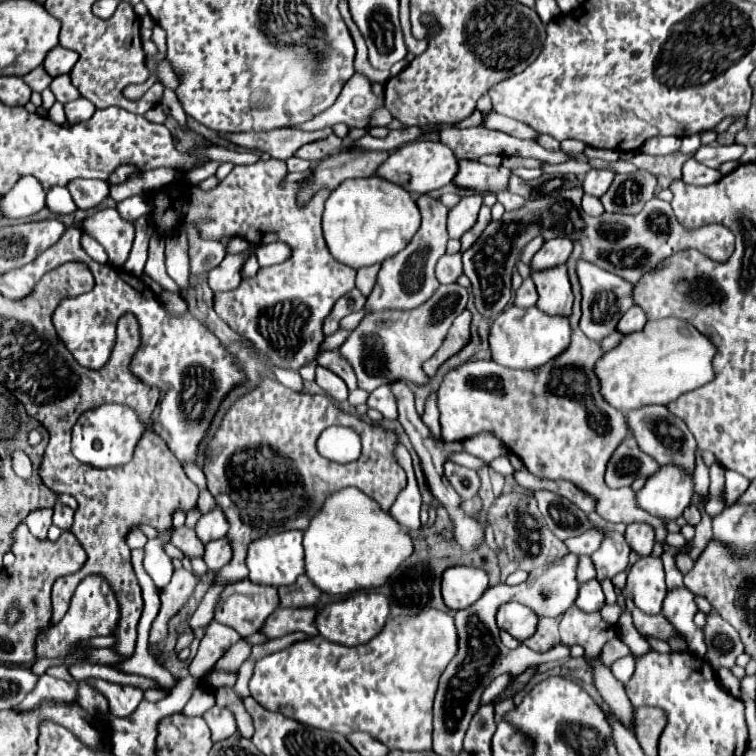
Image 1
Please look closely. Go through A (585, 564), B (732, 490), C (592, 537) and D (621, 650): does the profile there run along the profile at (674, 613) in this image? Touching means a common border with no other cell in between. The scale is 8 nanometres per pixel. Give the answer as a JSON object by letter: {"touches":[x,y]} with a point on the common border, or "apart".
{"A":"apart","B":"apart","C":"apart","D":"apart"}

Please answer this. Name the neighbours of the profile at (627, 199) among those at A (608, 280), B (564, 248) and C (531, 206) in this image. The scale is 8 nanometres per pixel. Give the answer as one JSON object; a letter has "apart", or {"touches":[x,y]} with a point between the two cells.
{"A":"apart","B":"apart","C":{"touches":[630,213]}}

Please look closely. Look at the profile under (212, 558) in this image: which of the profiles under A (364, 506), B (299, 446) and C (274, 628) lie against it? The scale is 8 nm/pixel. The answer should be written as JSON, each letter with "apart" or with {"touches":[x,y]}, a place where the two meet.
{"A":"apart","B":{"touches":[231,554]},"C":"apart"}

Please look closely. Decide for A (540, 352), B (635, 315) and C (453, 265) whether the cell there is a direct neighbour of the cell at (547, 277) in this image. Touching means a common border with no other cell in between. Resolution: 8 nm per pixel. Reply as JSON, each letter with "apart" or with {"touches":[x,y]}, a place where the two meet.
{"A":{"touches":[549,313]},"B":"apart","C":"apart"}

